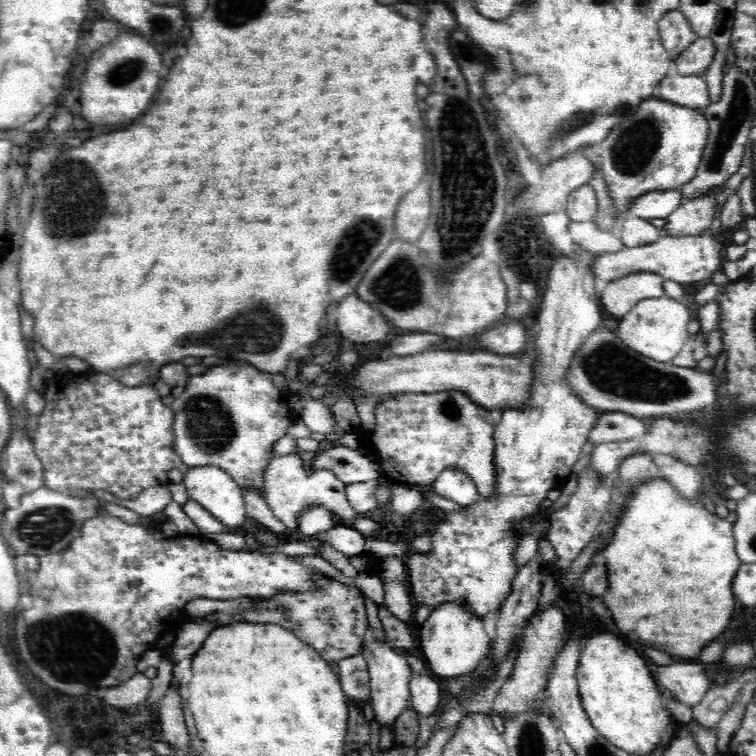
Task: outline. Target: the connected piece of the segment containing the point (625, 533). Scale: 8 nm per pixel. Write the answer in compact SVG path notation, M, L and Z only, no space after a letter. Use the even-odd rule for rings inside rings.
M658 476L634 486L612 534L614 540L601 551L610 580L610 588L603 598L618 630L650 648L680 660L697 662L700 650L726 632L734 612L733 580L743 562L735 551L733 524L710 513L700 500L684 500L674 485ZM652 602L660 602L666 608L650 608Z

